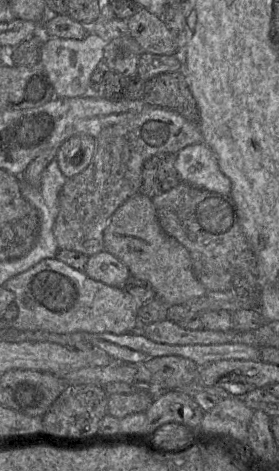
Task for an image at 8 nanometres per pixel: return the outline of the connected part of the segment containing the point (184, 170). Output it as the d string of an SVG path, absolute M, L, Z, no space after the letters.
M206 144L183 148L176 155L175 167L182 182L210 192L230 195L231 181L222 173L216 155Z

